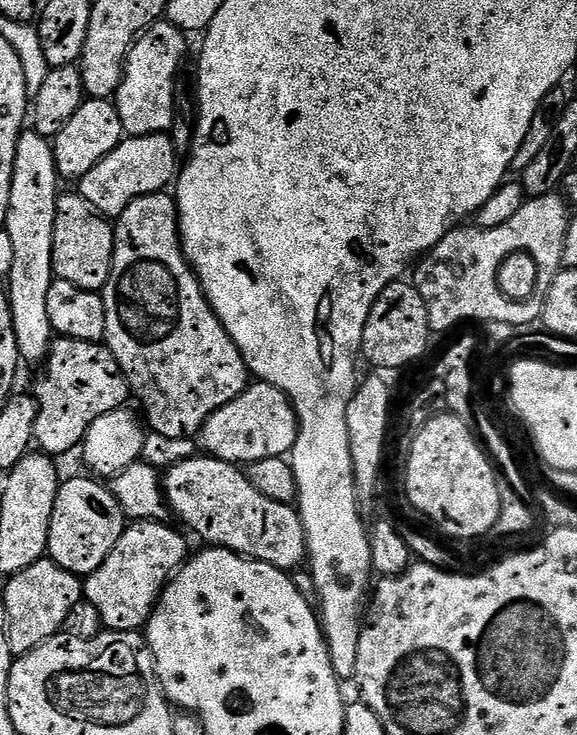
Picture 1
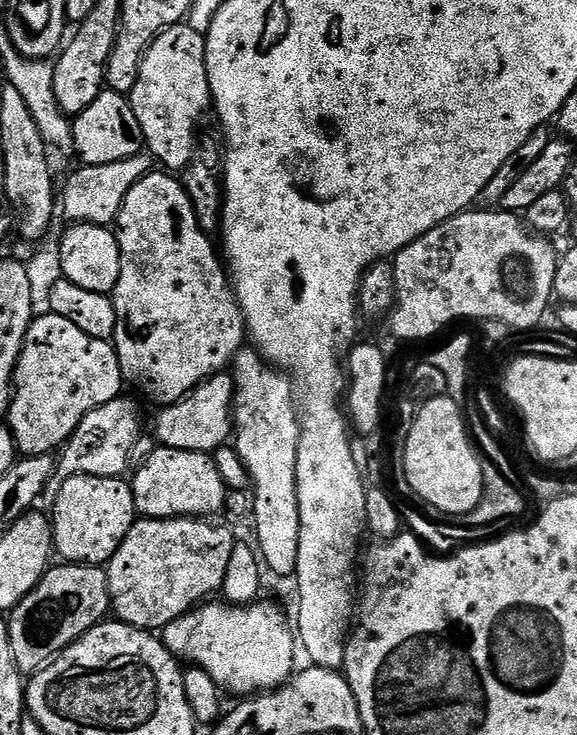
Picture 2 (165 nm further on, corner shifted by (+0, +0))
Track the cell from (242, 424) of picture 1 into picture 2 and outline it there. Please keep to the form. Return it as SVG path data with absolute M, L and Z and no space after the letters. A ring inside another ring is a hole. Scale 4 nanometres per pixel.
M231 375L211 376L199 384L185 400L169 404L159 409L154 439L157 445L174 450L215 453L217 448L225 447L234 436L234 405L236 403L236 384Z

